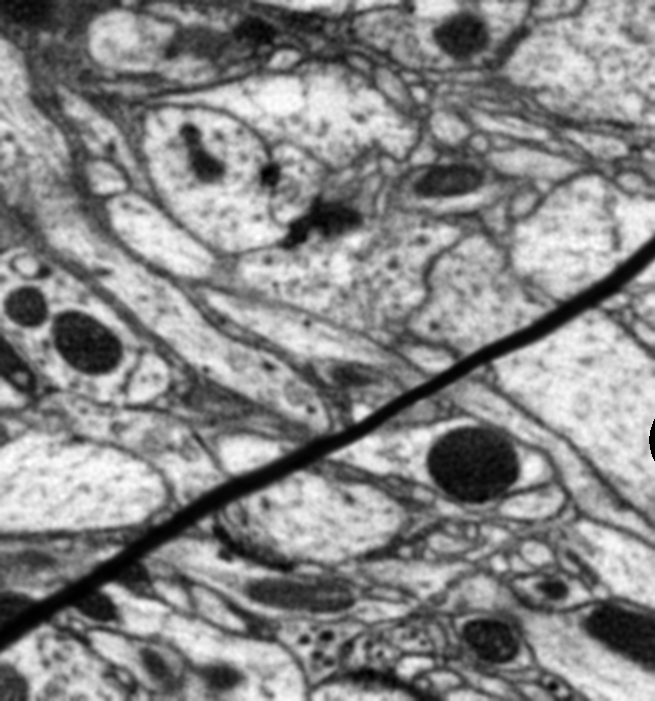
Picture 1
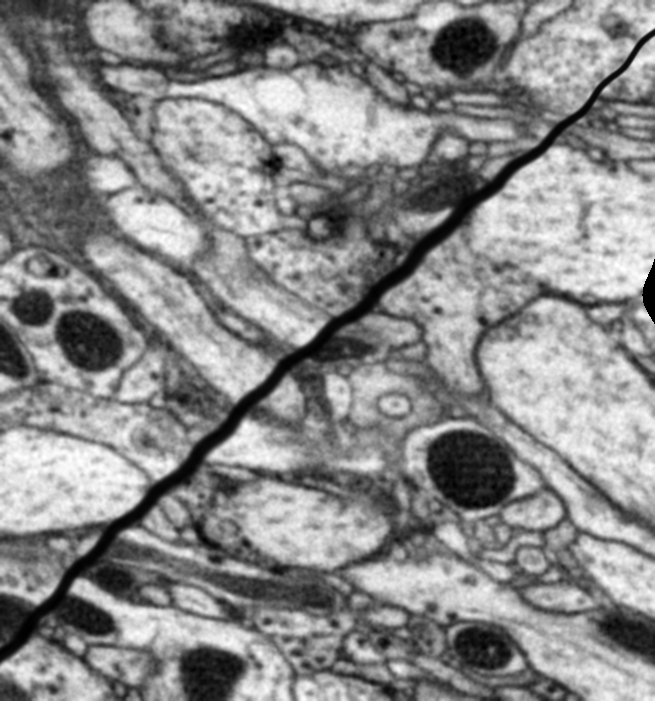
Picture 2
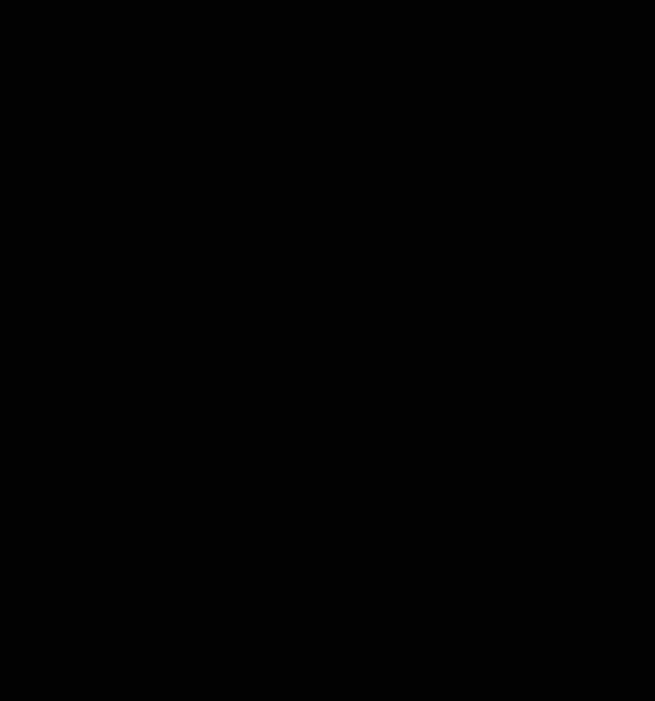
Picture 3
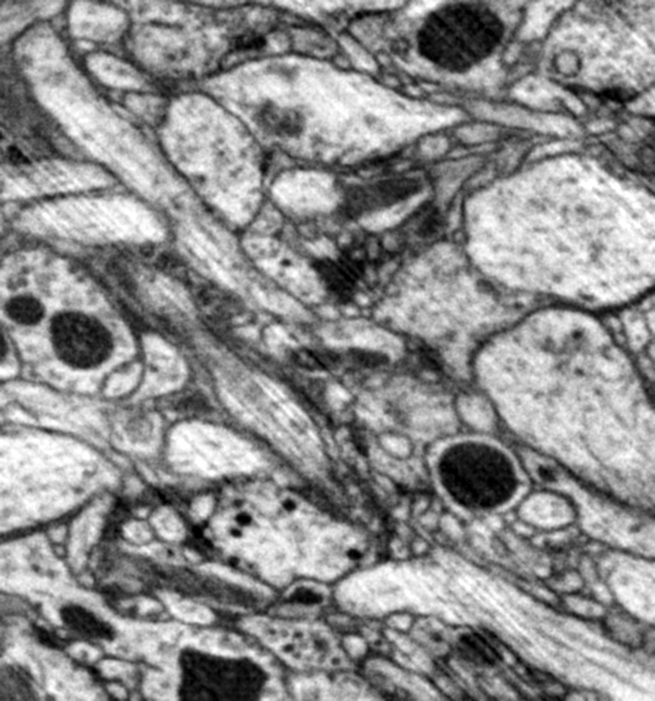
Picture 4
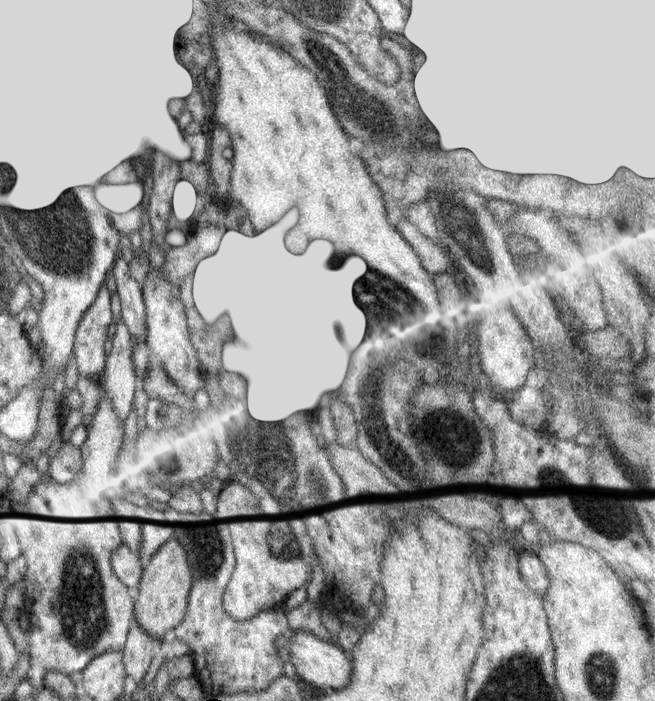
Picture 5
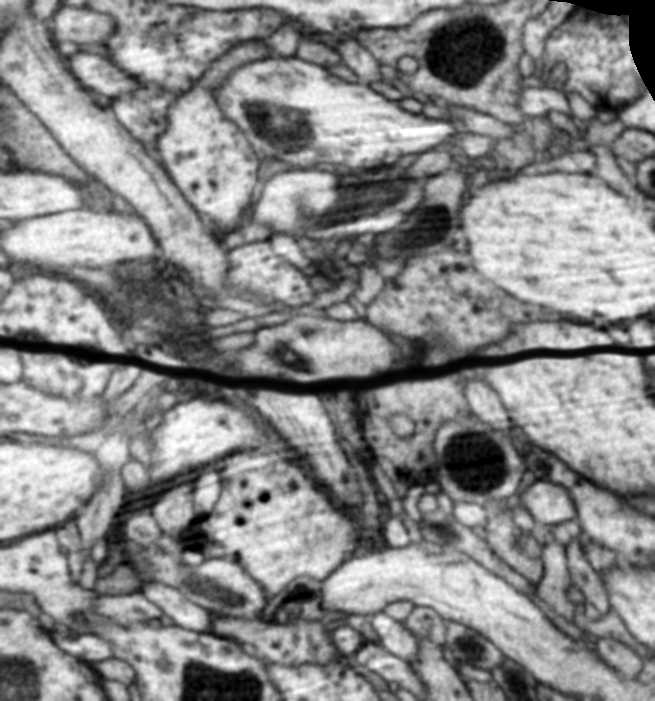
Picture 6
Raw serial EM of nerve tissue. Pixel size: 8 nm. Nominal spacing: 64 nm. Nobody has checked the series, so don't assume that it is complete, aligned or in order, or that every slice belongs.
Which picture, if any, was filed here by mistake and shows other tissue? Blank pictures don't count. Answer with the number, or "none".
5

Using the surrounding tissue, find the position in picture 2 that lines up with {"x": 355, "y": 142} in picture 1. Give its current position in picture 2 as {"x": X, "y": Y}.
{"x": 362, "y": 150}

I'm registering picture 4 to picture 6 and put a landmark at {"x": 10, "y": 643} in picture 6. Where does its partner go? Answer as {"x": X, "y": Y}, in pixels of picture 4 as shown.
{"x": 8, "y": 645}

